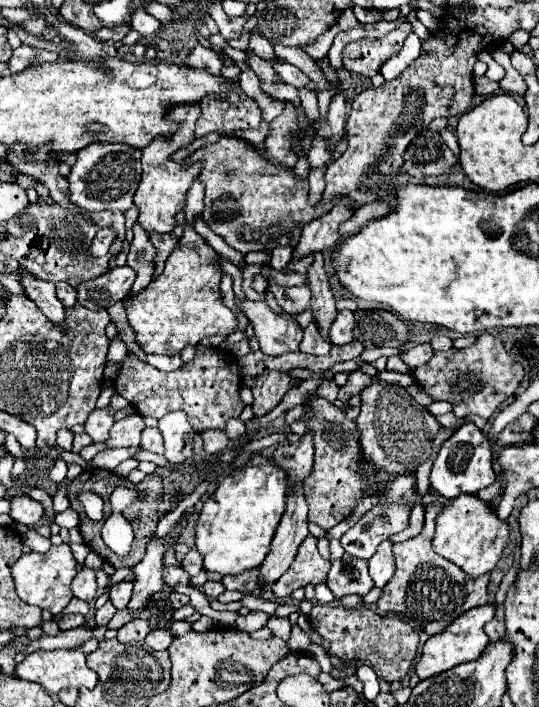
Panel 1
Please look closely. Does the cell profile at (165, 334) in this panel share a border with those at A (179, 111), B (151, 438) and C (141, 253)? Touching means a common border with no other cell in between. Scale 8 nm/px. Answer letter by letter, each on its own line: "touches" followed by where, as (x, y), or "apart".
A: touches (177, 215)
B: apart
C: touches (141, 289)

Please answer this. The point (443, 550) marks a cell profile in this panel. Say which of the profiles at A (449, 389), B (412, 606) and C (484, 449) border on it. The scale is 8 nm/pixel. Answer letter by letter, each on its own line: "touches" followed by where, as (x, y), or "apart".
A: apart
B: touches (448, 559)
C: touches (464, 494)

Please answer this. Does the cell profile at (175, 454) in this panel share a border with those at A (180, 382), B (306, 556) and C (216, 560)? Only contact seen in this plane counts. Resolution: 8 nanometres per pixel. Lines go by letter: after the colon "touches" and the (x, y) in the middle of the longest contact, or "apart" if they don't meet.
A: touches (186, 417)
B: apart
C: apart

